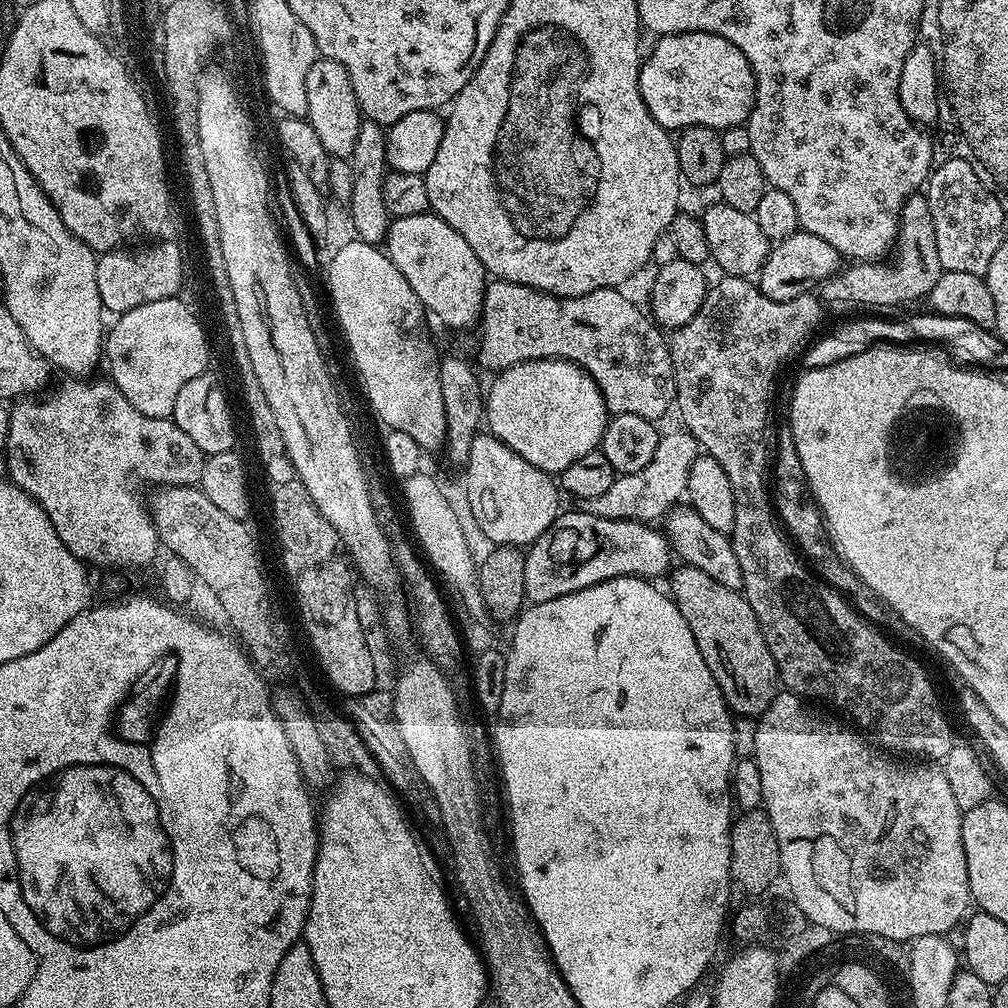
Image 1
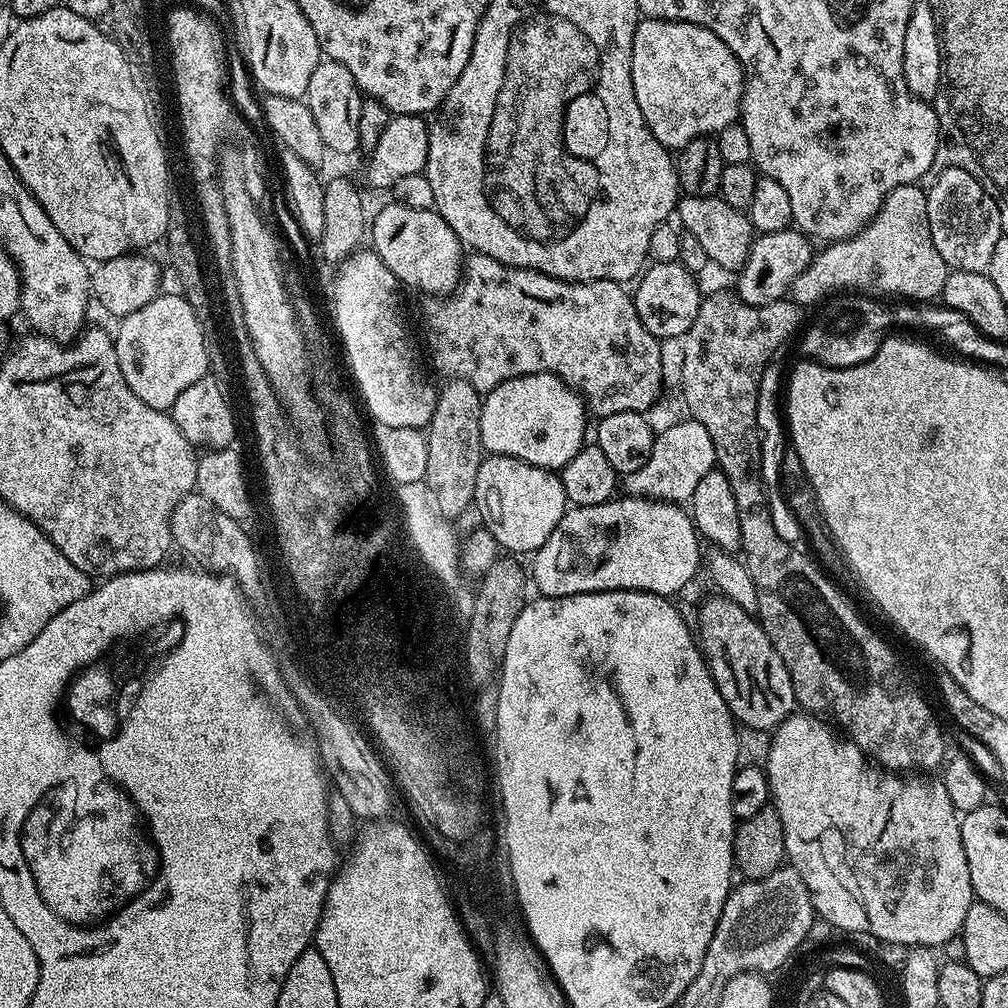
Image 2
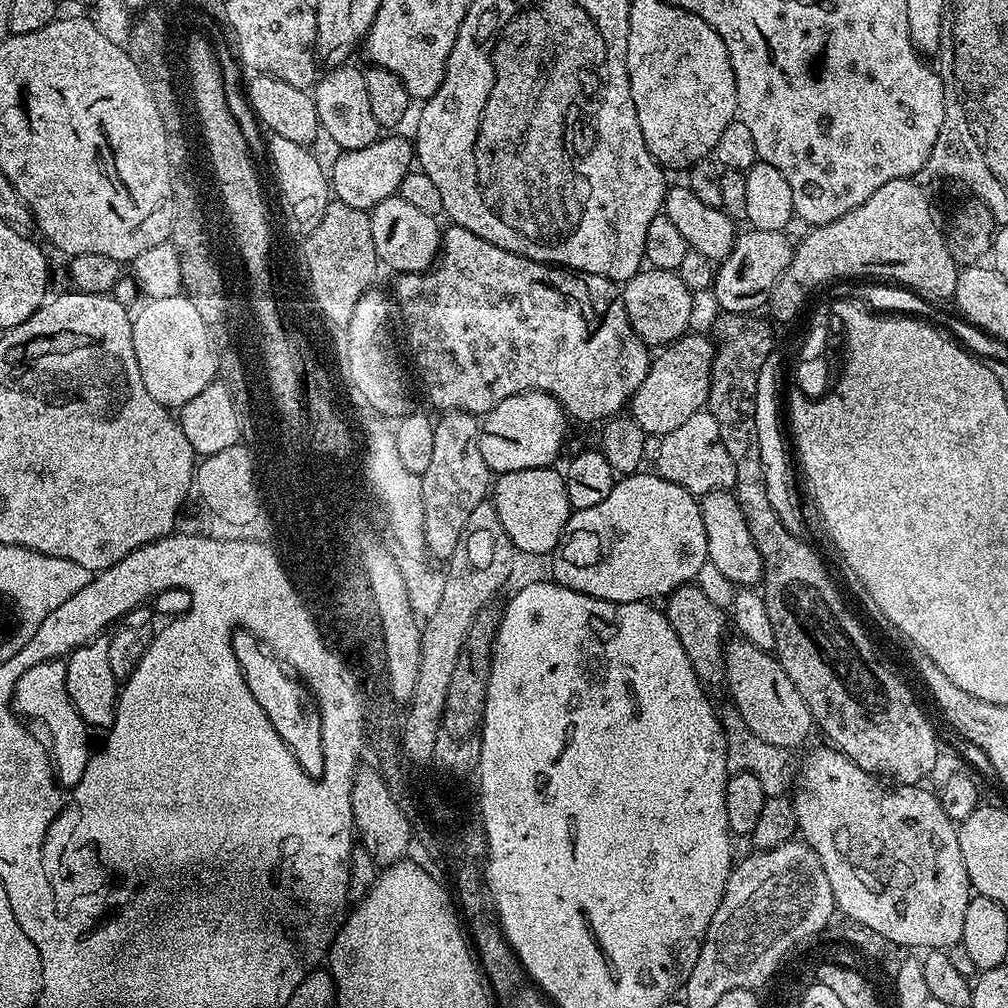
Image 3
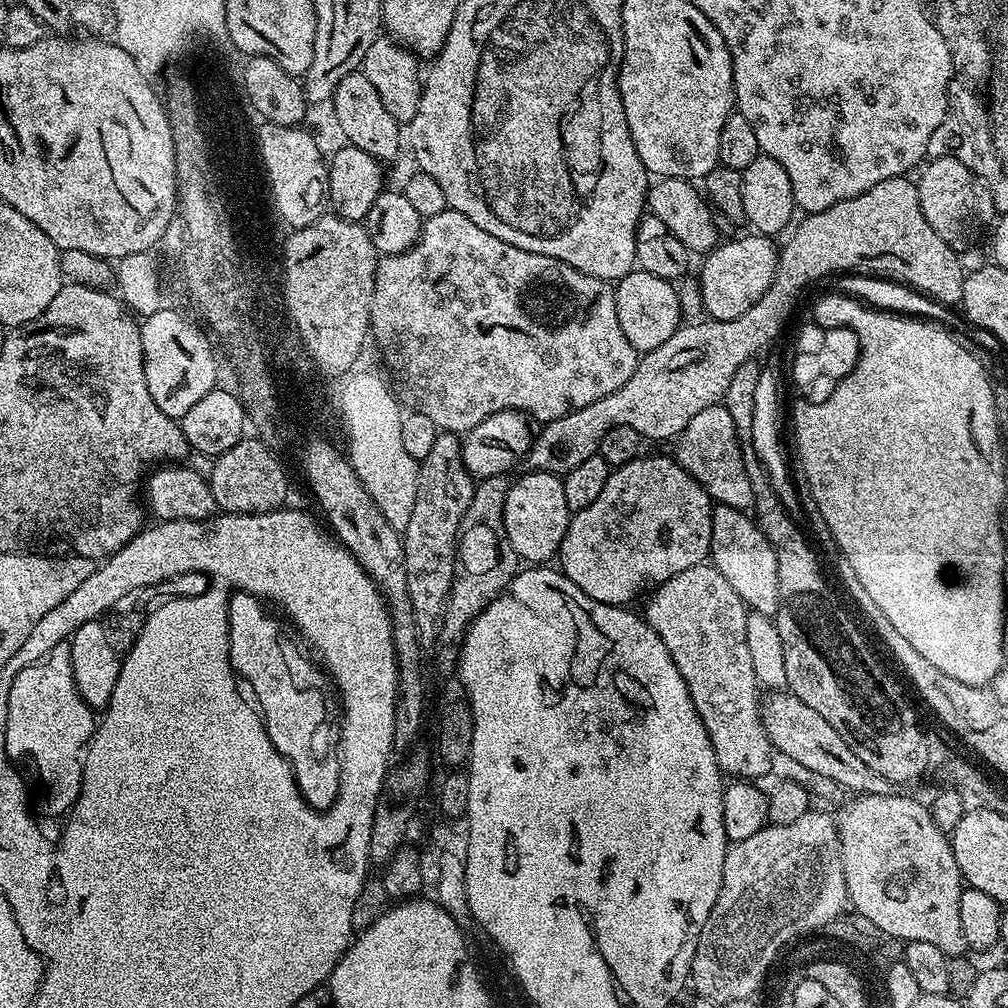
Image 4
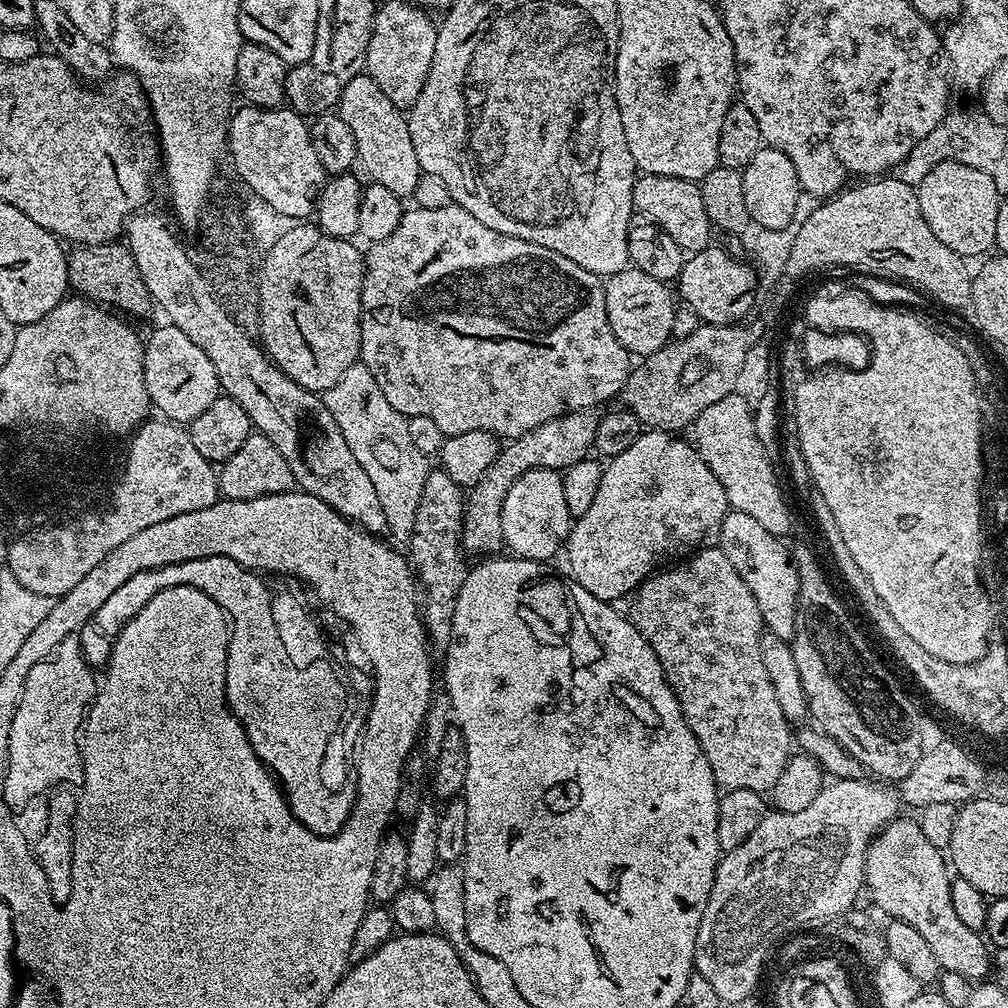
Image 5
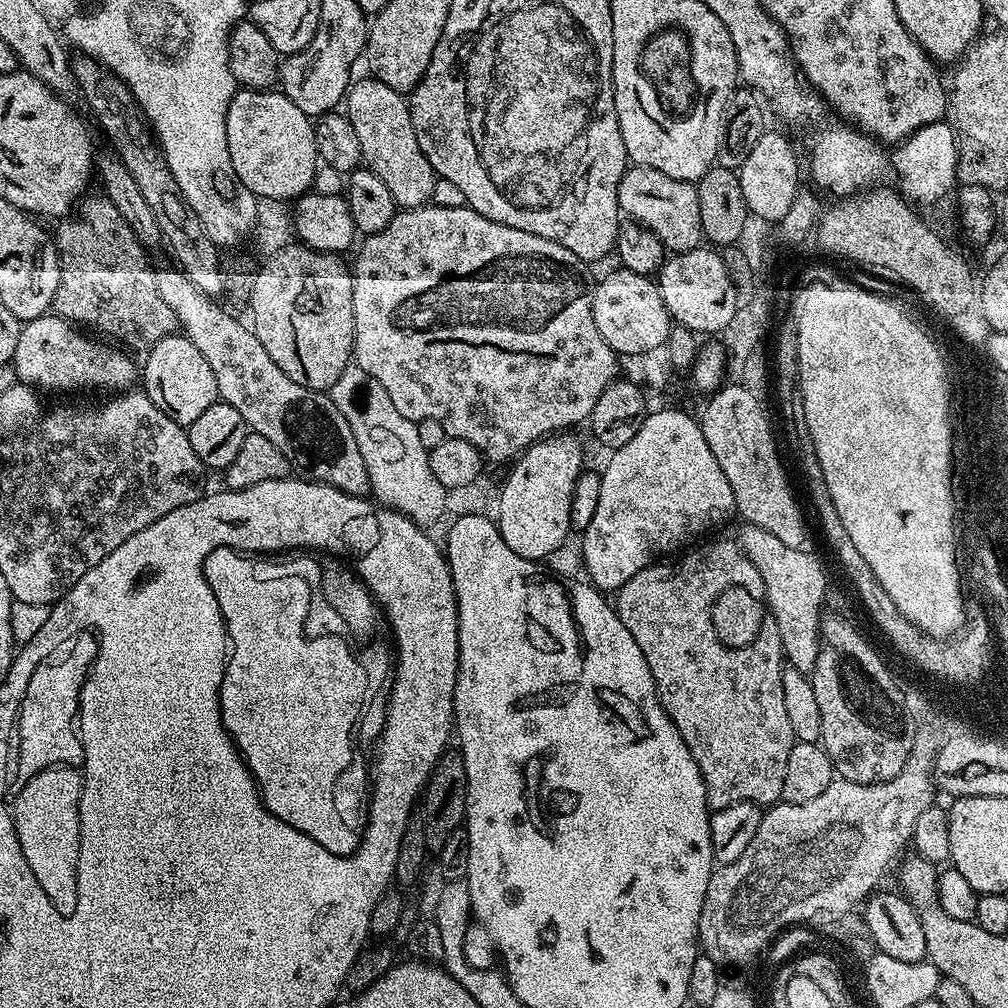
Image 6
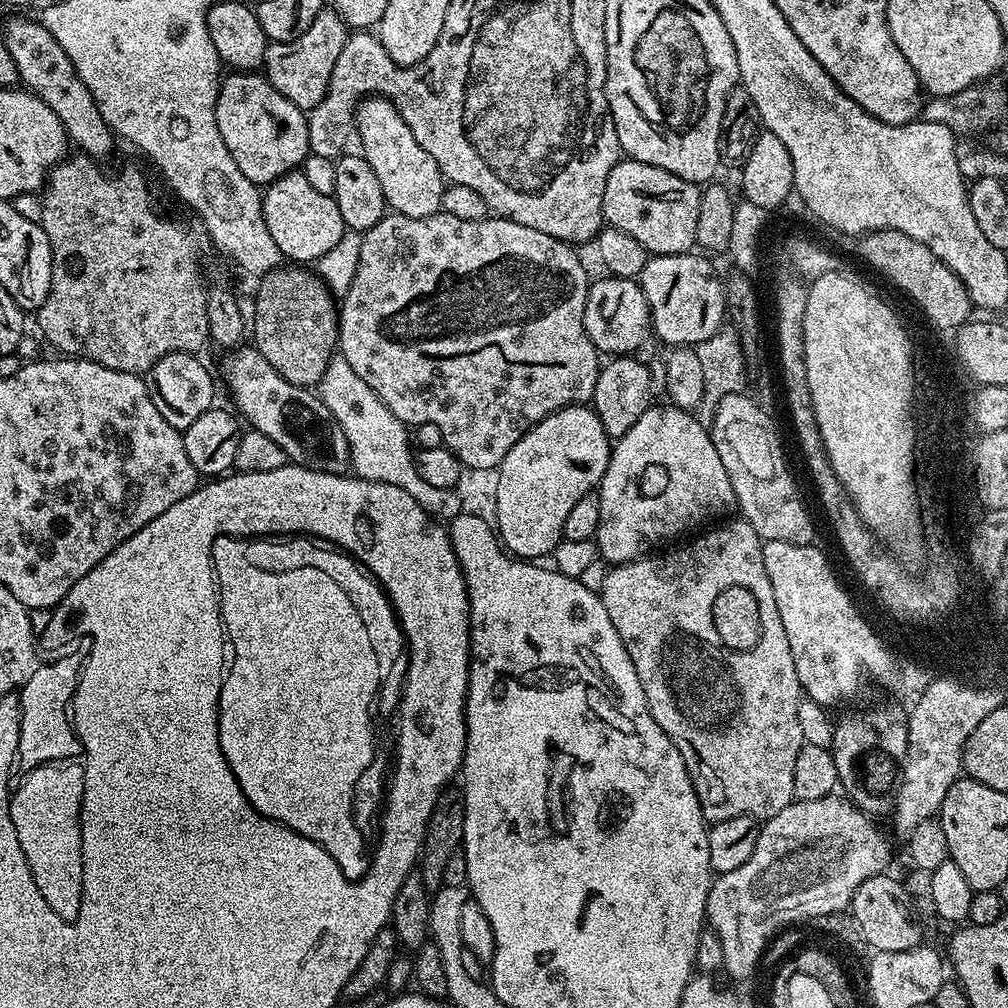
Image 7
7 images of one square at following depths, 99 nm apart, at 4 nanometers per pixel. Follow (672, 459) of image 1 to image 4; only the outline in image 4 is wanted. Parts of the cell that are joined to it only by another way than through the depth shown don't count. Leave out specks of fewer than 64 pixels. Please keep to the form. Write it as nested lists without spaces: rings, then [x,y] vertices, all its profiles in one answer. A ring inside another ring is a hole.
[[[723,403],[706,406],[706,410],[694,414],[694,418],[690,418],[687,426],[680,431],[675,444],[675,460],[707,490],[716,504],[741,510],[753,507],[752,483],[746,474],[744,449],[736,436],[734,418],[730,418],[730,410],[726,410]]]

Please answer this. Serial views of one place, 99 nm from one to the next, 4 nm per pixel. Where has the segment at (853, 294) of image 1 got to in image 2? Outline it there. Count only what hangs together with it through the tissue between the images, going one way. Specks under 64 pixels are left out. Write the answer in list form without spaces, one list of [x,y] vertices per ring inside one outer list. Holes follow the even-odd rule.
[[[919,183],[903,184],[890,190],[878,214],[860,232],[845,240],[825,243],[821,247],[824,249],[821,252],[819,249],[813,255],[810,266],[806,266],[806,270],[794,278],[790,289],[791,299],[801,306],[807,306],[826,299],[831,292],[863,294],[869,298],[899,298],[904,302],[932,302],[943,297],[950,269],[946,262],[942,262],[942,254],[938,254],[938,249],[934,247],[934,238],[930,238],[930,214],[926,214],[928,194],[920,187]]]

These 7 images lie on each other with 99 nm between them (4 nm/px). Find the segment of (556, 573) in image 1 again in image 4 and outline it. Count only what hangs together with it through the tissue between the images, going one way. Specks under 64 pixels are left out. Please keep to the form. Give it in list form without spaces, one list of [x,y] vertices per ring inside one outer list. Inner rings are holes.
[[[641,454],[635,460],[626,462],[621,468],[609,471],[606,487],[602,490],[602,494],[598,494],[595,502],[590,502],[590,506],[586,506],[586,510],[575,513],[568,521],[568,529],[560,543],[560,551],[558,553],[559,571],[563,572],[566,578],[570,578],[570,582],[574,582],[574,586],[578,586],[578,590],[582,590],[590,598],[594,598],[603,604],[627,605],[627,600],[632,600],[644,587],[649,585],[655,586],[666,582],[670,578],[674,578],[674,574],[682,574],[682,570],[690,570],[690,566],[695,564],[703,564],[709,559],[712,550],[712,509],[714,501],[708,492],[703,488],[694,477],[688,474],[688,471],[675,460],[671,455],[668,456],[647,456]]]

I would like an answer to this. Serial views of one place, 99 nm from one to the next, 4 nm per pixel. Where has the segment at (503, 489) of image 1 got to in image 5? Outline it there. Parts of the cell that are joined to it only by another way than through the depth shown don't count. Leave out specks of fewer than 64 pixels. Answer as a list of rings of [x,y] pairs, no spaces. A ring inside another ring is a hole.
[[[535,468],[510,486],[510,494],[502,502],[502,534],[504,548],[521,560],[551,561],[556,551],[565,547],[570,531],[566,497],[562,495],[563,475],[549,468]]]

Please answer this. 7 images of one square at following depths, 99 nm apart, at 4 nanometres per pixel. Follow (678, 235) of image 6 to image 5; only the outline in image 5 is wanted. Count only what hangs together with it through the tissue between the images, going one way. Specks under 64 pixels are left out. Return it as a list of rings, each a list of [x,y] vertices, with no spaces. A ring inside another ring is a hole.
[[[662,174],[637,175],[632,207],[637,217],[666,230],[666,234],[670,234],[670,238],[674,238],[685,253],[701,252],[713,243],[714,229],[706,214],[706,205],[702,202],[702,190],[695,180],[670,178]]]

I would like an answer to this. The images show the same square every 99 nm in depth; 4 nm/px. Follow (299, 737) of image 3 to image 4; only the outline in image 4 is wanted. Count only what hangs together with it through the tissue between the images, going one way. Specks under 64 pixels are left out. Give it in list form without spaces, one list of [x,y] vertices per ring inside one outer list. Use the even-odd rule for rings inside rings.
[[[236,590],[229,595],[228,619],[232,671],[245,685],[248,683],[252,687],[252,692],[256,695],[255,703],[258,705],[258,711],[264,717],[264,728],[270,734],[270,742],[274,742],[280,756],[288,759],[288,764],[296,775],[296,785],[300,787],[304,800],[310,807],[323,810],[330,807],[338,798],[340,782],[334,782],[334,780],[312,782],[312,774],[308,774],[308,766],[310,766],[308,750],[310,750],[310,744],[320,744],[320,740],[333,740],[339,745],[342,712],[338,707],[338,696],[324,668],[319,663],[315,664],[310,657],[304,656],[303,650],[294,641],[288,640],[287,630],[267,610],[269,611],[265,601],[259,596],[251,596],[249,592]]]

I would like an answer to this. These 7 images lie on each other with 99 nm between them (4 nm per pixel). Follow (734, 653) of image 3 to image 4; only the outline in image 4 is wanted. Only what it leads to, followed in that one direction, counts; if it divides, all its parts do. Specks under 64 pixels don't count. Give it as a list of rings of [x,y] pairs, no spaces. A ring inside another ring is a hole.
[[[776,690],[763,697],[760,705],[760,717],[766,726],[766,734],[770,738],[773,749],[782,754],[790,754],[802,766],[815,770],[826,778],[834,778],[834,782],[841,789],[849,788],[852,794],[882,794],[893,795],[894,785],[891,780],[882,778],[878,770],[870,770],[862,758],[854,754],[851,743],[845,733],[839,728],[830,726],[822,714],[810,710],[802,698],[792,695],[791,692]]]

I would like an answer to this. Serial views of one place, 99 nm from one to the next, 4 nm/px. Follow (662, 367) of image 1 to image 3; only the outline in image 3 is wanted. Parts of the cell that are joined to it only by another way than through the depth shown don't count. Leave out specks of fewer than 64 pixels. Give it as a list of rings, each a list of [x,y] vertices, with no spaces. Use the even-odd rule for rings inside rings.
[[[448,226],[448,228],[445,227],[443,229],[440,254],[431,270],[426,272],[405,272],[397,275],[395,279],[396,300],[394,296],[394,304],[395,307],[396,304],[400,307],[400,316],[404,319],[404,336],[408,339],[408,348],[412,351],[412,360],[416,363],[417,370],[420,371],[420,380],[424,383],[424,392],[428,395],[429,402],[432,403],[434,407],[440,408],[439,411],[441,413],[470,412],[473,414],[483,414],[489,412],[494,406],[498,406],[498,402],[502,402],[502,398],[510,398],[514,394],[522,394],[523,392],[545,392],[554,397],[555,400],[564,407],[565,413],[567,413],[573,421],[581,420],[584,424],[594,423],[593,425],[595,425],[597,422],[603,422],[617,414],[623,413],[625,409],[629,407],[631,398],[638,390],[638,386],[642,386],[642,378],[646,378],[646,374],[648,373],[648,366],[650,363],[650,355],[648,356],[648,352],[650,352],[649,345],[645,344],[642,337],[640,337],[630,326],[628,315],[626,314],[626,306],[624,305],[624,297],[621,289],[618,287],[617,281],[615,280],[607,280],[601,276],[586,274],[585,272],[573,272],[569,269],[553,266],[551,264],[539,264],[537,260],[531,260],[525,256],[519,256],[510,250],[502,250],[502,246],[494,246],[494,242],[486,242],[486,238],[478,238],[478,234],[470,234],[470,230],[455,226]]]

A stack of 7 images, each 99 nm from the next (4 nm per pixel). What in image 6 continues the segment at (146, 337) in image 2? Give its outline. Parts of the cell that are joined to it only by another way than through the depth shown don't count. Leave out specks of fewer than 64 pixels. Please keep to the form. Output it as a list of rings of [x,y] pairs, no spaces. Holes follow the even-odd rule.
[[[173,334],[162,338],[162,342],[147,349],[148,356],[142,360],[142,390],[174,422],[190,425],[199,418],[211,404],[217,403],[220,391],[214,382],[214,370],[206,363],[206,358],[198,351],[198,346],[183,334]]]

